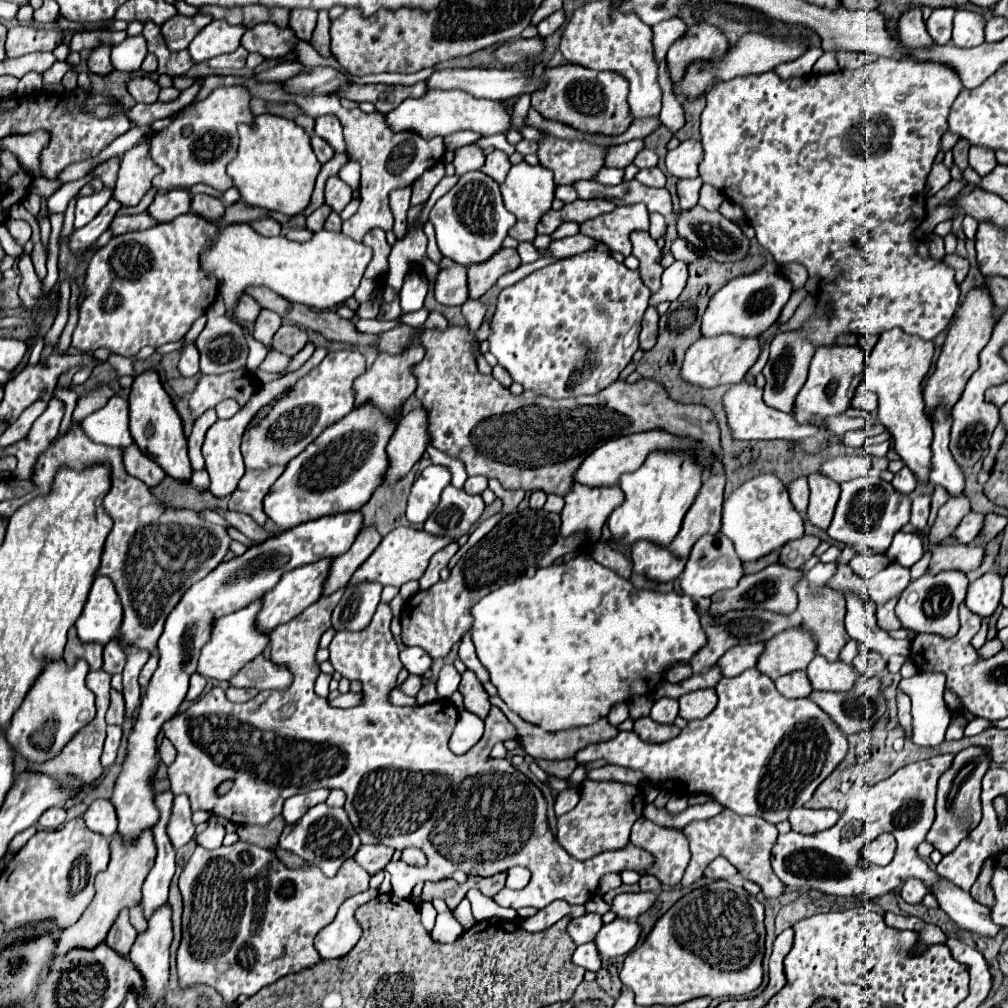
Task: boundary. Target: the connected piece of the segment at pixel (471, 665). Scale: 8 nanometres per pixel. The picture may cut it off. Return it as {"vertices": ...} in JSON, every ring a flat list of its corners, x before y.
{"vertices":[[469,632,464,634,464,638,460,640,458,656,460,656,462,662,466,664,466,668,468,668,468,670,475,672,477,678,482,683,489,681,490,678,488,671,486,670,486,668,484,668,484,666,482,666,481,662,476,656,475,646,472,642]]}

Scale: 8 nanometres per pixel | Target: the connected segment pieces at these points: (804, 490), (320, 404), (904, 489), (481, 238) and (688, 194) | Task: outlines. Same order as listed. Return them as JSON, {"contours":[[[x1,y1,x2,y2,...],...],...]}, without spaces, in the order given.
{"contours":[[[806,478,794,480,788,490,790,490,790,500,792,500,794,508,804,516,804,514,806,514,806,506,808,506,808,494,810,494]],[[358,350,328,352,328,356,300,378,294,390,280,400,256,428,244,432,242,458,246,468,256,470,268,468,270,464,288,464,310,442,314,442,324,428,344,418,354,408,352,384,360,374,364,374,364,370,364,356]],[[902,468,896,476,894,476,894,480,890,482,900,494,910,494,914,488,916,488,916,476,908,470,908,468]],[[478,170,460,176,458,184,434,204,430,222,436,228,436,240,442,256,454,260,460,266,482,264,494,256,502,248,512,224,516,224,514,216,502,204,498,184]],[[700,178,678,180,676,182,676,194,678,194,682,210,690,210,692,206,698,204,698,190,700,190,700,186,702,186]]]}

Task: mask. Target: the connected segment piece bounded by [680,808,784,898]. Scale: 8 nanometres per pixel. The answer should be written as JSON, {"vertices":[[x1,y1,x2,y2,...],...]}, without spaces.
{"vertices":[[724,808,718,816,714,816,710,820,700,820,700,822,688,824,684,828,684,836,690,842,692,860,686,868,686,874,680,882,680,886,686,888,692,882,696,882,698,878,702,878,706,866,714,858,724,856,742,874,742,878,756,882,768,898,778,898,784,892,784,884,774,876,774,872,770,868,770,852,772,852,772,848,776,844,776,836,778,836,778,830,774,824,760,820,758,816,738,816,736,812]]}

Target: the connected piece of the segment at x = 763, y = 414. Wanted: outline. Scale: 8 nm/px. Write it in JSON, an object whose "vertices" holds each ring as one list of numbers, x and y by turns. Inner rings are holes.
{"vertices":[[744,380,740,384,730,386,724,392,722,404,724,404,730,436,734,440,774,440,774,438,800,440,800,438,814,436,818,432,818,428,812,428,810,424,796,424,790,414,778,412,778,410,766,406,764,400,762,400,762,390,756,384,750,384,750,382,744,382]]}

